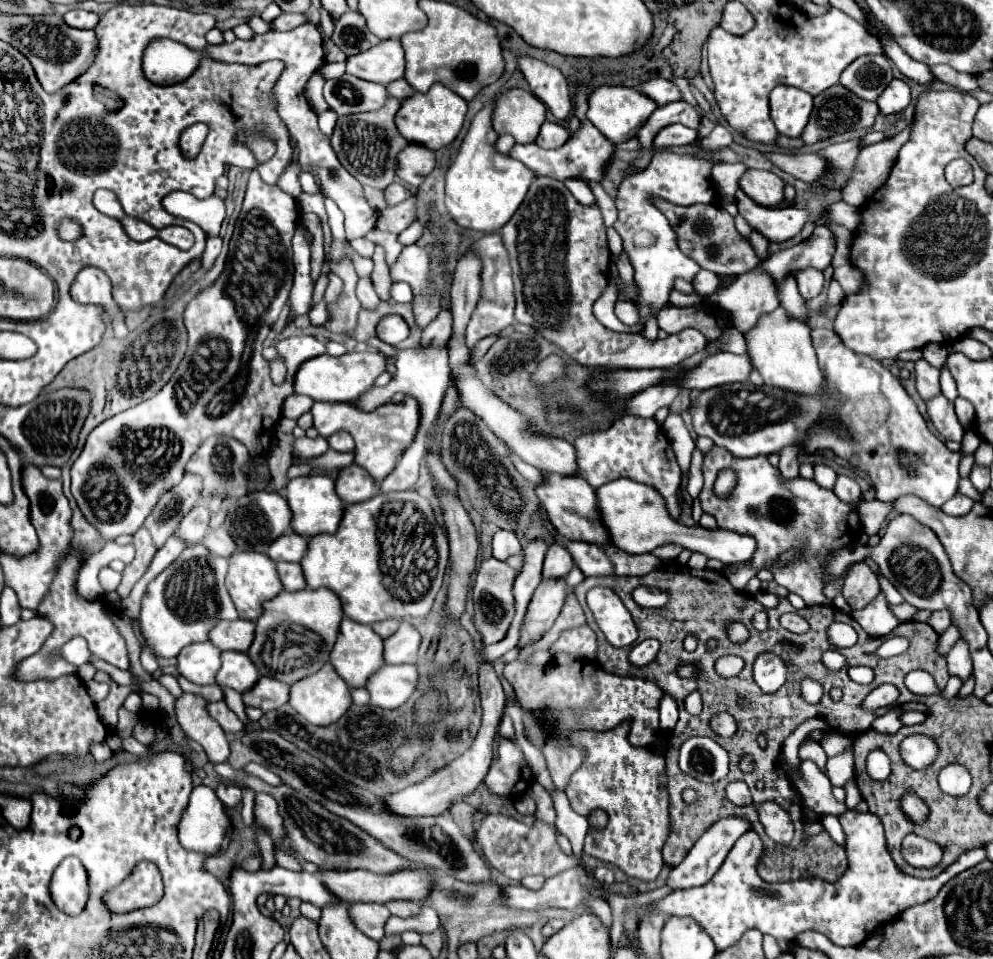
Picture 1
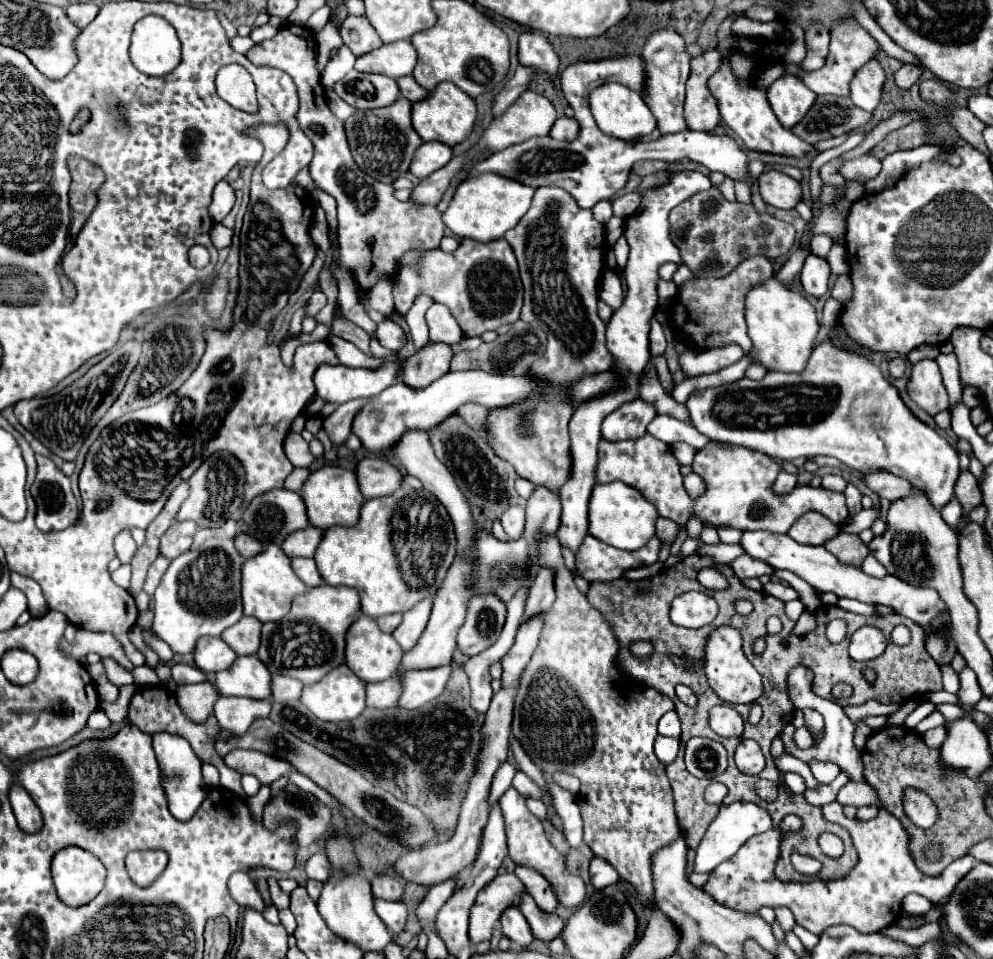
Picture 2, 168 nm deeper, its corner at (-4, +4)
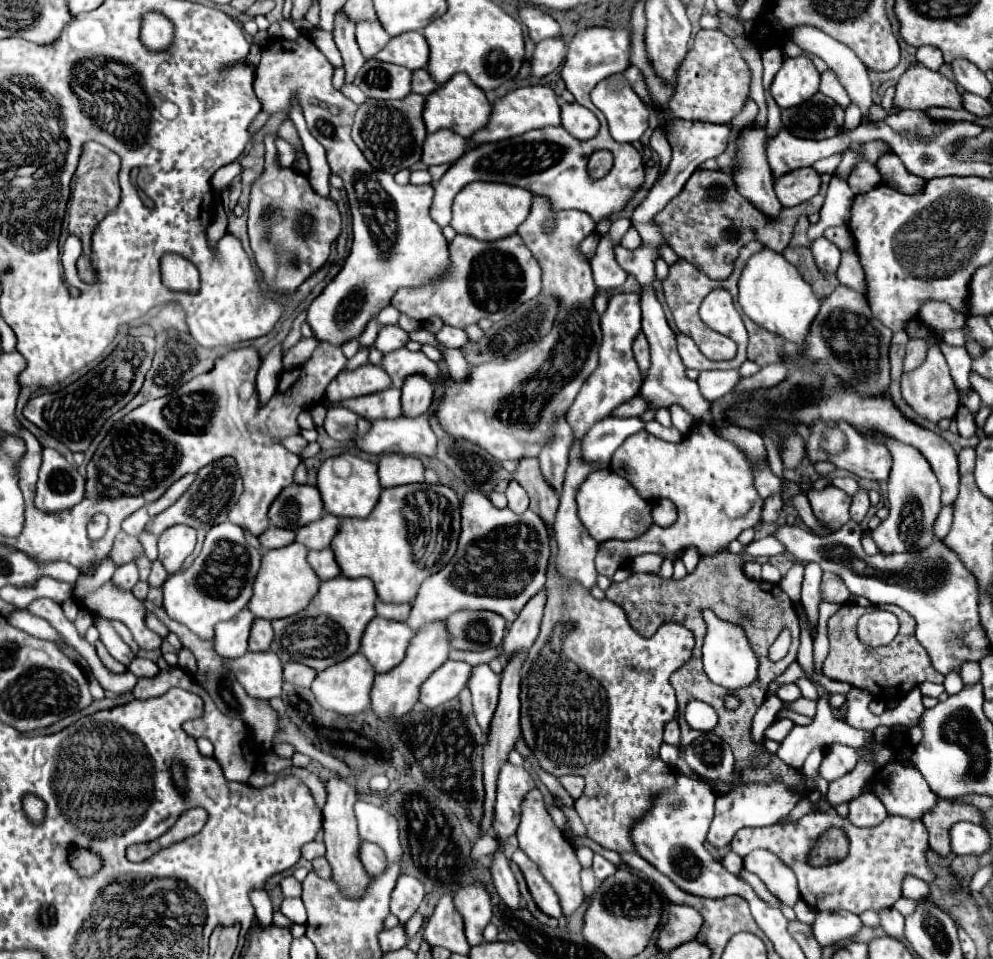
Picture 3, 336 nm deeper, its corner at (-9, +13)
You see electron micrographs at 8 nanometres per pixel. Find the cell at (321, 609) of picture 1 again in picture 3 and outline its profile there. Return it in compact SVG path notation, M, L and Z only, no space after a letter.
M338 575L334 579L322 581L318 593L298 615L272 621L274 641L270 645L270 651L274 651L282 663L296 661L312 667L314 671L324 671L326 667L348 659L360 649L362 633L368 621L376 615L374 603L374 583L366 577L350 579Z

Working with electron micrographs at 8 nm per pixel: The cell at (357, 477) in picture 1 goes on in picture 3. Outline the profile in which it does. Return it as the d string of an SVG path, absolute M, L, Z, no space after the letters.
M384 455L378 463L378 477L382 487L396 487L424 481L424 465L420 459L406 455Z

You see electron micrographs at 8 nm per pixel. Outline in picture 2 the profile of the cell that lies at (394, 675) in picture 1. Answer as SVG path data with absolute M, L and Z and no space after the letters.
M451 666L407 672L403 678L403 694L399 706L407 710L423 708L425 704L441 696L449 678L451 678Z

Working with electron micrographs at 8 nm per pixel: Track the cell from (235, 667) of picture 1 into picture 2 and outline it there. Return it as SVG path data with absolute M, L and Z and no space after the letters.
M239 656L231 668L217 672L217 690L221 696L269 700L271 672L257 656Z

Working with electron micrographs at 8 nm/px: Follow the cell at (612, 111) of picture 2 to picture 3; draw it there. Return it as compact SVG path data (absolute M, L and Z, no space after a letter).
M610 75L604 81L600 81L594 89L592 89L592 103L604 113L608 127L610 127L610 135L616 141L622 143L636 143L644 131L648 129L648 119L650 119L650 109L646 107L646 103L634 93L630 81L624 75Z

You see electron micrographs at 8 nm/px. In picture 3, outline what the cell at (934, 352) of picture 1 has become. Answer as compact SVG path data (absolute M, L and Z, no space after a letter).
M940 343L940 351L944 353L946 361L948 361L948 367L950 367L950 373L952 373L952 379L954 379L954 385L958 389L960 395L966 395L972 385L970 385L970 355L966 355L964 347L952 347L952 345L946 345L946 343Z

